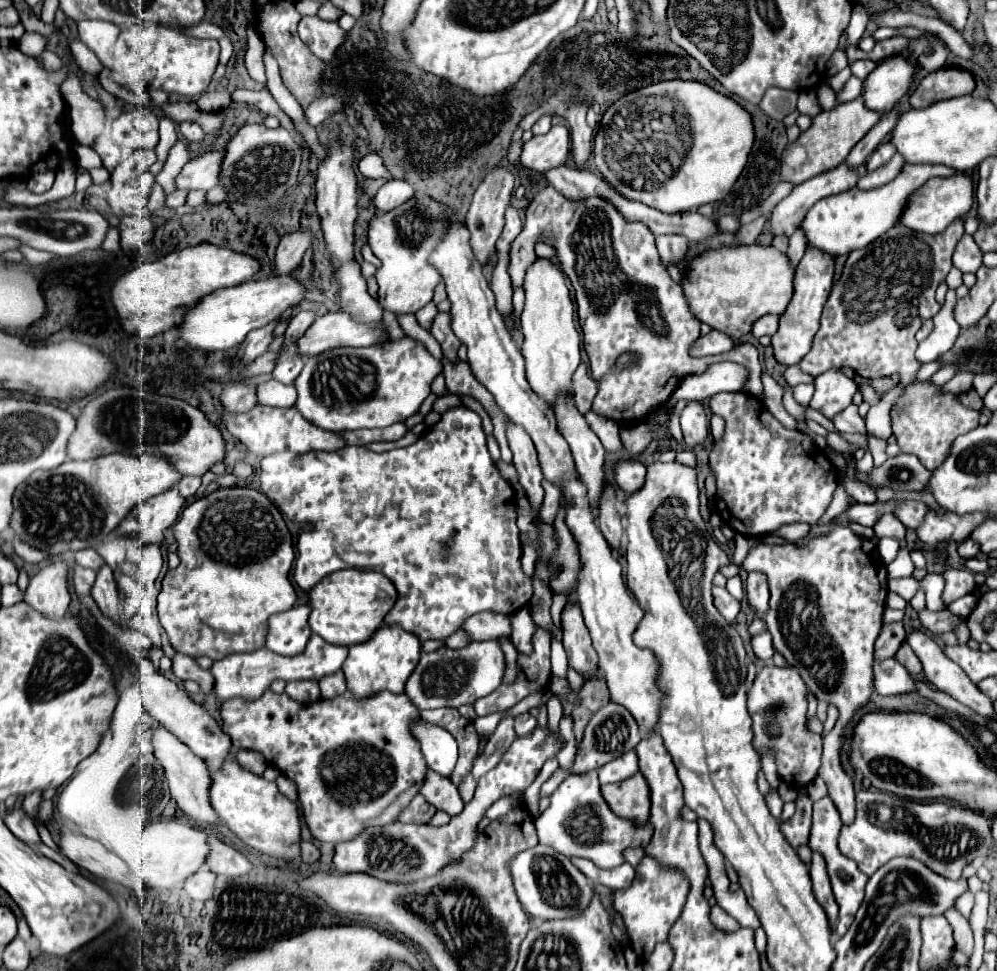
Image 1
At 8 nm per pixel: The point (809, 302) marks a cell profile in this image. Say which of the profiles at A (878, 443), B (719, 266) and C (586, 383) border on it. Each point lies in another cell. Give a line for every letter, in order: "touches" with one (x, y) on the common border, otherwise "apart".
A: apart
B: touches (792, 294)
C: apart

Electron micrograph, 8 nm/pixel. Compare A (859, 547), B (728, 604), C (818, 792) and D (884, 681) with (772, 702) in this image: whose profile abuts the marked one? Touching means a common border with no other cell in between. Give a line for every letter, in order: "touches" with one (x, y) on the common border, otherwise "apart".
A: touches (801, 677)
B: apart
C: touches (810, 783)
D: apart

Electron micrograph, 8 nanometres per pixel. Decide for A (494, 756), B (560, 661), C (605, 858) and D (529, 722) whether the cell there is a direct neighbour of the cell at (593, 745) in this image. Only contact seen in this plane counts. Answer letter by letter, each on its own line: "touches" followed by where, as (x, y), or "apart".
A: apart
B: apart
C: touches (584, 773)
D: apart

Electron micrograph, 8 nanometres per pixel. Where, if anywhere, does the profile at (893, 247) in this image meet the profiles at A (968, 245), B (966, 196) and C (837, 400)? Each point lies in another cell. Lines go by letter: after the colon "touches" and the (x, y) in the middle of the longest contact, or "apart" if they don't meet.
A: touches (954, 249)
B: touches (929, 233)
C: touches (828, 369)

